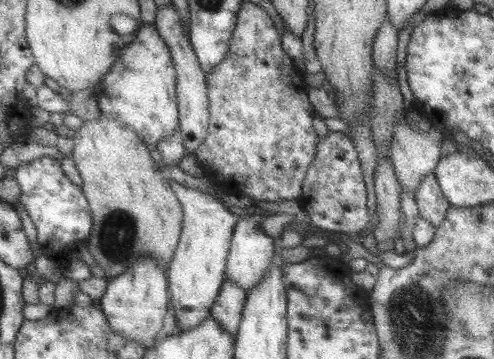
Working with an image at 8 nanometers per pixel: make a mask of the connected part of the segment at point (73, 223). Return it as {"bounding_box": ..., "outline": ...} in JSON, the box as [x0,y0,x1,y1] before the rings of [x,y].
{"bounding_box":[16,156,93,267],"outline":[[[45,156],[16,169],[22,202],[34,220],[43,254],[61,267],[75,253],[78,242],[87,241],[93,227],[91,208],[83,187],[74,184],[62,166],[62,159]]]}

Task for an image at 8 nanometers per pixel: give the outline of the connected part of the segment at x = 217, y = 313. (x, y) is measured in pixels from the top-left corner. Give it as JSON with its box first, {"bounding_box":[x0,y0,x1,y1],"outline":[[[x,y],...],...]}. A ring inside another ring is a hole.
{"bounding_box":[211,278,246,338],"outline":[[[225,278],[218,298],[211,308],[211,315],[234,338],[237,337],[239,331],[246,299],[245,290]]]}

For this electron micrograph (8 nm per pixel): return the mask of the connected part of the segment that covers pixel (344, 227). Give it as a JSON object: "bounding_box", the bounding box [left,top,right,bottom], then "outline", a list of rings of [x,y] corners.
{"bounding_box":[300,131,371,236],"outline":[[[331,131],[317,143],[315,159],[308,167],[300,201],[310,215],[311,223],[320,228],[322,235],[341,232],[353,236],[364,230],[371,220],[366,205],[366,184],[354,146],[352,137],[342,131]]]}

